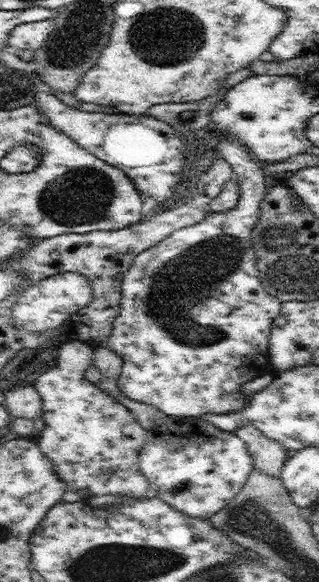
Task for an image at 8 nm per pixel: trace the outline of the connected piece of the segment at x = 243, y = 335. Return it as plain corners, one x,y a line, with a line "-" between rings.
221,130
225,139
219,142
217,147
220,154
227,159
232,166
233,178
238,179
241,186
241,200
234,209
226,210
225,212
213,213
199,224
195,226
178,230
172,234
167,240
160,242
157,246
141,253
131,267
129,273
126,274
124,281
124,297
122,300
122,313
116,320
113,334
107,340
107,346
119,352
119,355
125,360
124,372
119,380
121,390
127,394
128,397
135,400
156,406
163,410
167,415
173,417
205,417
205,415
214,414
231,414
245,409
247,404
250,404
251,396
242,394
243,386
247,383
255,381
257,378
263,377
265,374
273,374
273,362
270,356
270,338
274,322
278,318
279,313
282,312
283,302
275,295
272,295
263,286
260,278
260,270
258,266
258,256
256,255
255,244
252,241
252,233
254,233
255,226
262,216
262,202
267,197
269,188
265,186
265,179
263,174
259,172
259,163
253,158
243,145
230,132

